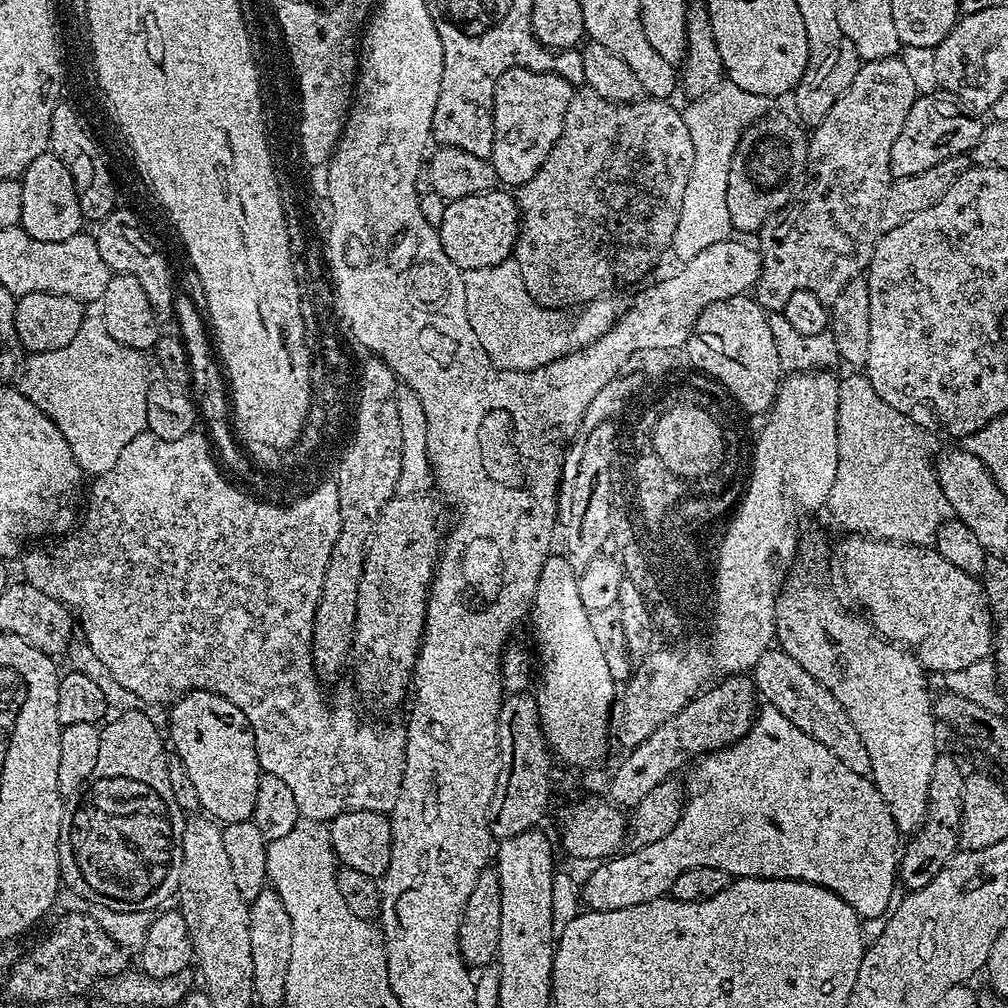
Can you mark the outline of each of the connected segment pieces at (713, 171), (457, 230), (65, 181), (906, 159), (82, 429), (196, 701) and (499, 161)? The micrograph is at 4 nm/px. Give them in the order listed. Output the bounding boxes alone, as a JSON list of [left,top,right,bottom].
[[671,82,762,262],[438,190,520,270],[19,151,86,242],[890,95,985,177],[18,314,150,478],[166,692,261,824],[490,68,573,186]]

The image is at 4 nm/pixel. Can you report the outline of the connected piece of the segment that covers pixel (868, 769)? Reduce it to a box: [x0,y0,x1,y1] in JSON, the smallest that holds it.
[750,646,872,777]

